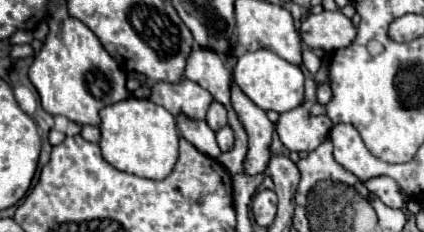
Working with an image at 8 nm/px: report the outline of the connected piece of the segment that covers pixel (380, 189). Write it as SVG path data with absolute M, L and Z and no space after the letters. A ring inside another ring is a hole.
M373 177L365 181L365 187L369 189L369 193L377 195L387 207L405 209L407 199L399 193L399 185L391 177Z

